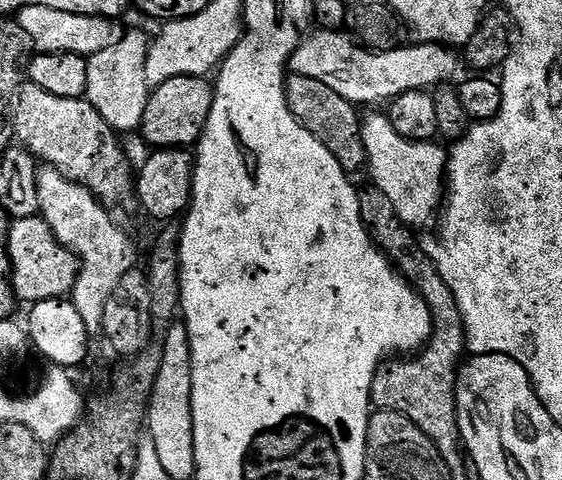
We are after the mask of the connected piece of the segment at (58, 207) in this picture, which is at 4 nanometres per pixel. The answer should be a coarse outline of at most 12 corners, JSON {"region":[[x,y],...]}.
{"region":[[38,171],[38,214],[80,263],[72,303],[101,331],[134,246],[88,188]]}

